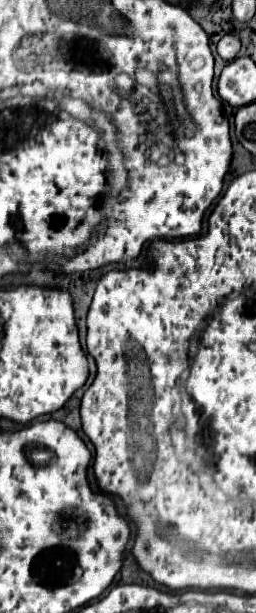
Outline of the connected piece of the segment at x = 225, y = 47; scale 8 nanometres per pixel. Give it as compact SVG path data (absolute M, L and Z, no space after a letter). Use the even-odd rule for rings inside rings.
M224 35L220 41L218 41L218 47L216 47L218 55L224 59L224 61L232 61L238 57L240 53L240 39L236 35Z

